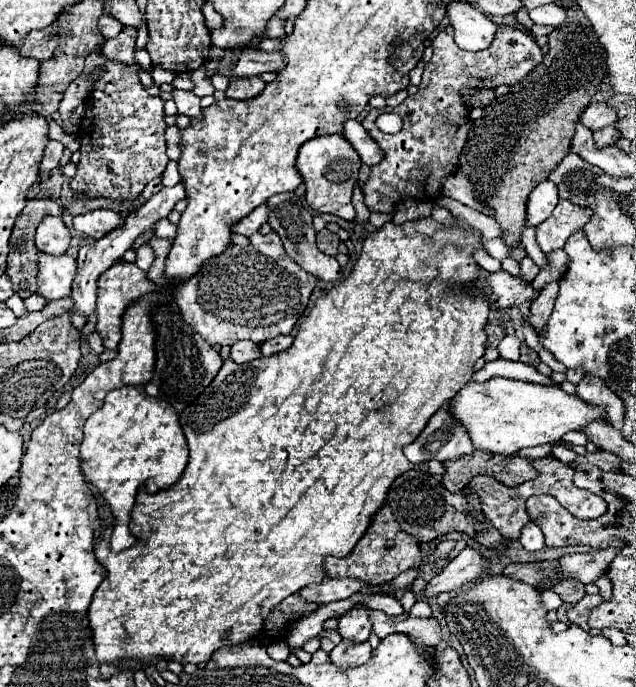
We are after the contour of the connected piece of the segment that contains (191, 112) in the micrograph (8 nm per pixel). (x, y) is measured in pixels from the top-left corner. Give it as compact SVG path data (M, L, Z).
M172 90L172 100L176 102L178 112L190 118L200 118L200 98L196 94L186 90Z

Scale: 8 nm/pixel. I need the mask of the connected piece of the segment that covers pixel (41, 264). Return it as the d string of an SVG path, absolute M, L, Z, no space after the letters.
M40 252L38 254L38 276L36 276L36 294L46 300L70 296L72 276L76 274L76 260L68 254L54 256Z

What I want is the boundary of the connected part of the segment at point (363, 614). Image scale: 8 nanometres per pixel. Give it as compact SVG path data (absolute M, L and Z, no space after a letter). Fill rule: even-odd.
M352 608L348 610L344 616L338 618L338 632L344 640L350 642L366 642L370 636L370 628L372 624L368 624L368 608Z

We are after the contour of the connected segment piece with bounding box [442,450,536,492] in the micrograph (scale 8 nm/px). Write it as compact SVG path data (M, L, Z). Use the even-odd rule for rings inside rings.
M474 450L472 456L468 458L444 462L444 466L446 474L442 476L442 484L450 492L464 490L466 484L478 474L494 476L496 480L508 486L522 484L524 480L532 480L532 476L536 476L528 458L500 456L494 452L480 452L480 450Z

